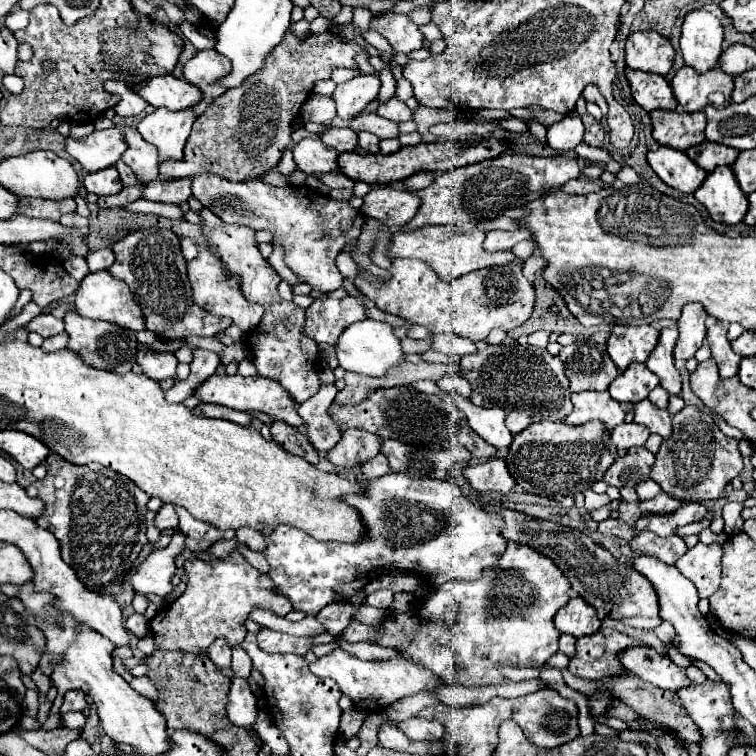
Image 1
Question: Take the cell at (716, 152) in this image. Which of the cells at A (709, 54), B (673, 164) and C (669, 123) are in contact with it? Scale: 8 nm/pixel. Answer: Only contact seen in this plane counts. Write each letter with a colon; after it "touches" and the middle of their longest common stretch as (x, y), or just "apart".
A: apart
B: touches (695, 163)
C: touches (696, 144)

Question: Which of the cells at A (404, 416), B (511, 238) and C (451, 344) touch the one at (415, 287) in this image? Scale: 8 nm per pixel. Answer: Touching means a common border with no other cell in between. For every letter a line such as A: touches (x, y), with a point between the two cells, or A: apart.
A: apart
B: touches (518, 242)
C: touches (457, 335)

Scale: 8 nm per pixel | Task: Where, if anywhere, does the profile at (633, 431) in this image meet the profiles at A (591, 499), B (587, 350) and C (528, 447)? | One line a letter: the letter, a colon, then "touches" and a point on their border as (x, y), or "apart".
A: apart
B: apart
C: touches (612, 441)

